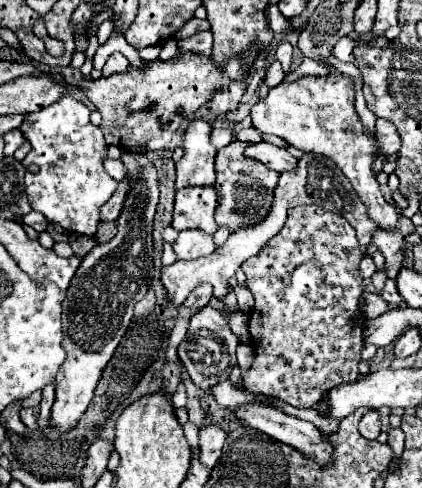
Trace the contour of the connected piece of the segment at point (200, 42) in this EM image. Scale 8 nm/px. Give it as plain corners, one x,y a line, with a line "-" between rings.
204,30
200,34
194,34
192,38
186,38
180,42
180,48
184,52
198,52
198,54
212,54
212,32

